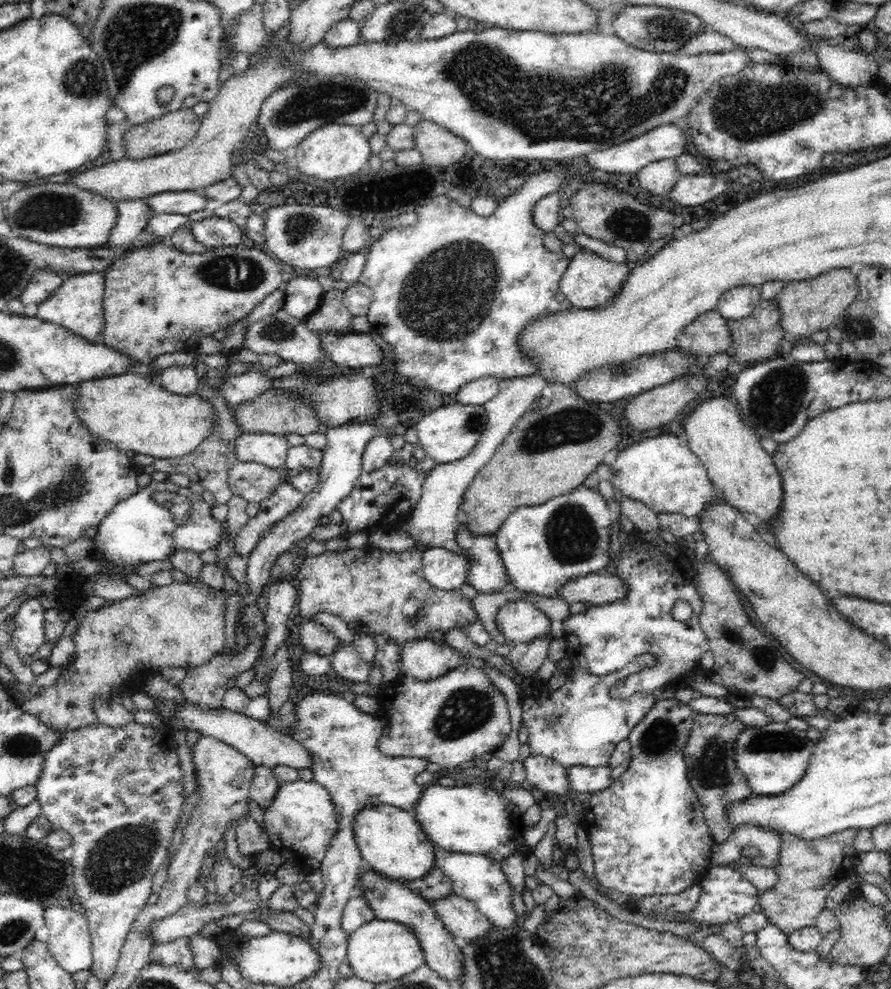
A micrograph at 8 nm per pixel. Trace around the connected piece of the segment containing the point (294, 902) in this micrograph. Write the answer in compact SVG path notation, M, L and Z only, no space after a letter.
M310 879L295 884L279 886L271 894L267 906L277 911L292 913L295 908L308 908L317 899Z

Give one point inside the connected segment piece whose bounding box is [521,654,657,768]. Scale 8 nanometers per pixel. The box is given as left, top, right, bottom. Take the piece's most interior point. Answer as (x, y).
(588, 723)

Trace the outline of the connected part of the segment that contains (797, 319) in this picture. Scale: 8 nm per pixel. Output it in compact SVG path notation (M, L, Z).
M849 268L832 269L814 278L786 283L776 298L781 314L779 325L789 339L796 336L808 339L814 332L834 326L858 291L857 275L852 274Z

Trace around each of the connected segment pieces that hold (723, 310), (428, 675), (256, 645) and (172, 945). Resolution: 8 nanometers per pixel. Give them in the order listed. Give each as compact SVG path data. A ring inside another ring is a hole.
M758 285L738 286L722 293L715 308L727 321L740 320L752 314L760 299Z
M431 639L407 641L400 652L400 676L410 676L422 681L434 680L465 665L466 656L470 655Z
M261 630L261 638L257 639L253 644L247 646L247 650L244 650L241 654L231 656L224 656L224 654L218 654L215 658L212 658L204 666L191 669L188 671L188 676L177 685L177 688L182 690L182 694L185 696L185 700L202 707L202 709L219 709L223 706L223 698L229 689L226 686L227 680L235 678L243 672L249 671L254 668L258 656L260 656L261 645L266 640L266 632Z
M188 936L186 938L178 938L174 942L164 942L164 944L152 946L149 959L150 963L176 967L180 971L192 972L196 970Z

